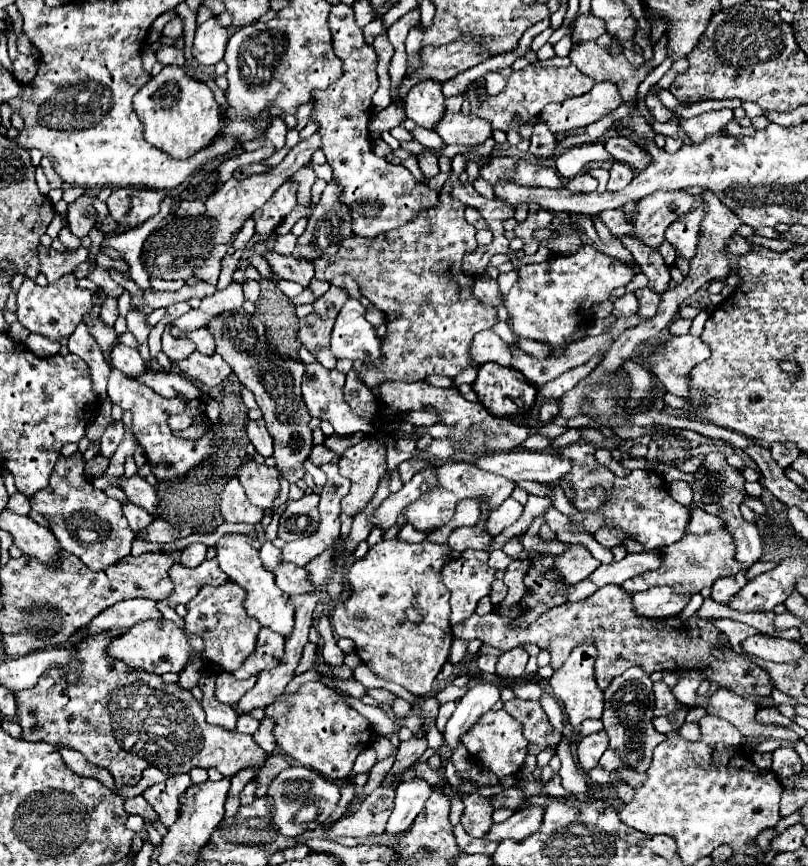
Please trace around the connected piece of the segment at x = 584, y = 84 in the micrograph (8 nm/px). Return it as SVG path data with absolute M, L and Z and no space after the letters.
M573 64L567 66L567 68L535 68L535 66L527 66L523 70L513 72L507 78L507 86L497 96L487 94L487 98L483 102L479 102L479 88L485 88L485 78L479 78L473 84L469 84L467 94L469 94L469 100L471 100L471 114L487 118L493 124L493 128L497 128L497 130L509 132L511 128L517 128L517 126L525 124L529 118L537 116L543 110L543 106L547 106L549 102L563 102L567 98L581 96L587 90L591 90L593 84L595 82L591 82L591 78L581 74Z

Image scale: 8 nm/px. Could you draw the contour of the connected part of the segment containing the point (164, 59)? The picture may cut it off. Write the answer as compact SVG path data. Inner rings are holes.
M163 46L163 48L159 48L159 52L157 52L157 60L159 60L163 66L167 66L167 64L175 64L175 66L185 68L185 64L187 64L183 52L181 52L181 50L175 50L173 46Z

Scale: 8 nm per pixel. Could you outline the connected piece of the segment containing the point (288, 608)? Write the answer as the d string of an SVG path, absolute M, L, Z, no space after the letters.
M225 534L217 544L217 562L219 568L237 584L241 584L247 590L247 614L251 614L253 618L259 620L261 626L271 628L273 632L279 632L283 636L287 636L293 630L293 614L295 608L289 602L289 596L283 594L283 590L279 590L279 586L275 584L275 574L271 574L269 570L265 570L259 552L251 546L249 538L245 534Z

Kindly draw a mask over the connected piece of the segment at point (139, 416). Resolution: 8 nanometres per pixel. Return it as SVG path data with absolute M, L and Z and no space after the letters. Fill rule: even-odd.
M111 370L107 394L113 404L119 404L123 410L133 414L133 436L137 438L141 448L147 450L147 460L153 466L153 474L159 480L181 478L191 468L195 468L195 464L207 460L217 450L211 432L199 440L181 440L171 434L167 426L167 418L169 414L179 414L185 410L185 402L187 402L185 398L171 398L171 400L163 398L157 392L153 392L149 386L139 384L137 380L131 380L131 378L123 378L119 370Z

